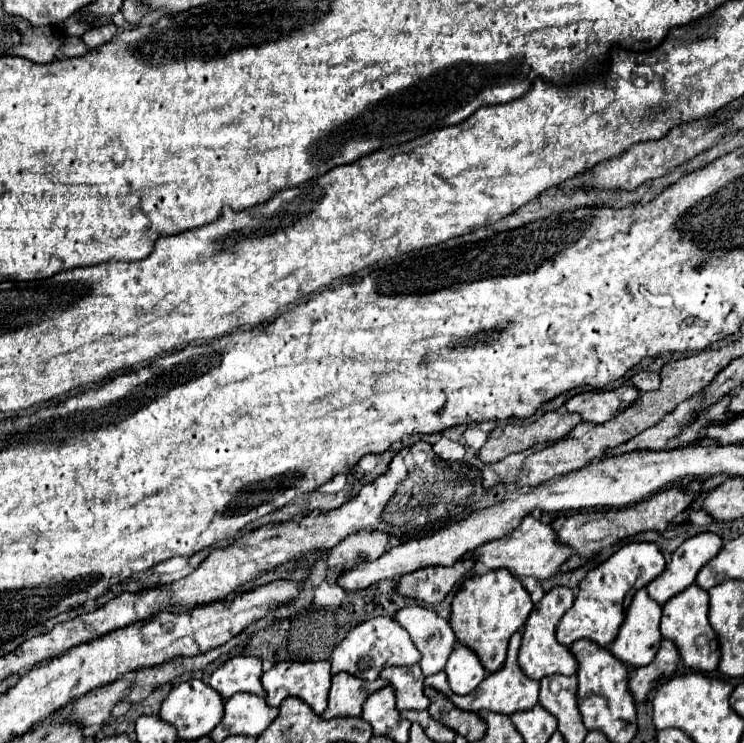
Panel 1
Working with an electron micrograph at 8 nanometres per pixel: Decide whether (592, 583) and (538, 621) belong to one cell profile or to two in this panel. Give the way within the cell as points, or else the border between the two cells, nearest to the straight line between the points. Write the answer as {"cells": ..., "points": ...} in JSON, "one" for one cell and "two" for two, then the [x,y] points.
{"cells":"two","points":[[570,648],[558,643],[556,629],[564,613],[572,608],[576,591]]}

